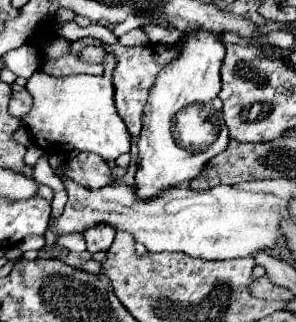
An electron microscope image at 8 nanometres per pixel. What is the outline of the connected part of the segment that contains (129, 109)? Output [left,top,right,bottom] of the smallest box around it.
[109,42,177,136]

